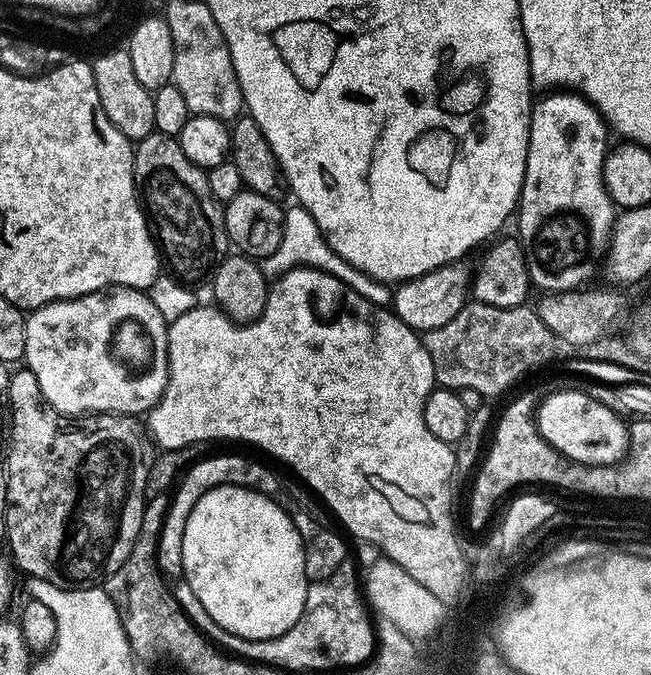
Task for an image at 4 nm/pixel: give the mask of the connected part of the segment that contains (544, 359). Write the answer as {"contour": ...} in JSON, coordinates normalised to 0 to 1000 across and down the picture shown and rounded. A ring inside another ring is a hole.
{"contour":[[[736,447],[714,450],[685,483],[650,493],[648,502],[667,536],[674,573],[696,578],[720,573],[743,590],[771,585],[810,551],[845,538],[863,516],[845,483],[816,455],[767,456]]]}

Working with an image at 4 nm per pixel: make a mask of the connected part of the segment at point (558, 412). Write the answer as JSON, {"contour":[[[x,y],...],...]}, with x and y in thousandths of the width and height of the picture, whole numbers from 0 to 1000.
{"contour":[[[902,579],[848,581],[843,587],[837,585],[823,607],[822,619],[833,649],[840,658],[851,661],[869,681],[886,681],[905,690],[951,687],[968,668],[966,630],[960,618]]]}

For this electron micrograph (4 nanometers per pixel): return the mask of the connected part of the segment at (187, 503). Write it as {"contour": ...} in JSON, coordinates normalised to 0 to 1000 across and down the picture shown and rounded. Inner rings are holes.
{"contour":[[[344,670],[339,676],[320,673],[290,687],[263,730],[258,759],[252,763],[252,778],[240,804],[240,834],[246,837],[247,849],[260,855],[261,852],[275,855],[281,849],[280,791],[286,791],[286,767],[292,767],[292,756],[298,756],[298,744],[304,744],[310,732],[343,717],[363,717],[369,723],[392,723],[395,729],[419,738],[430,738],[436,729],[429,708],[402,683],[386,681],[381,676],[367,676],[363,670]]]}

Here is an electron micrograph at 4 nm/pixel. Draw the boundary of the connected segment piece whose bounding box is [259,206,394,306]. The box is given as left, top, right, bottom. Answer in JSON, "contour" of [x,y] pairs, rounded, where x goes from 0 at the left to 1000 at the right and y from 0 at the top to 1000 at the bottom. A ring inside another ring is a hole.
{"contour":[[[459,305],[436,308],[433,359],[427,359],[427,370],[421,370],[421,376],[404,381],[398,387],[398,394],[406,401],[406,407],[413,412],[438,409],[441,403],[453,397],[481,397],[482,400],[499,403],[513,412],[519,412],[519,418],[538,424],[547,433],[558,433],[559,440],[576,450],[596,453],[605,444],[604,428],[591,421],[590,416],[570,415],[556,400],[538,394],[538,388],[531,388],[531,382],[519,382],[519,376],[513,376],[513,370],[507,370],[501,353],[488,341],[488,329],[482,329],[482,323],[476,323],[473,313]]]}

